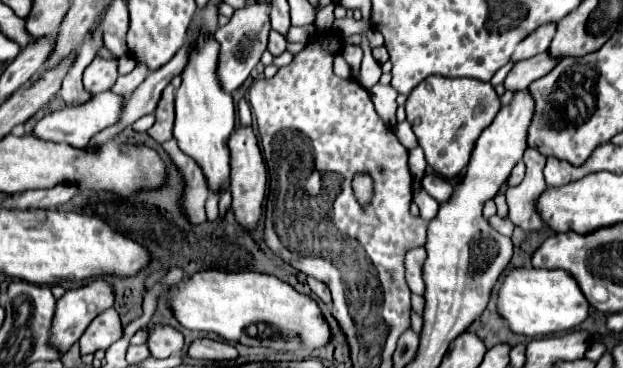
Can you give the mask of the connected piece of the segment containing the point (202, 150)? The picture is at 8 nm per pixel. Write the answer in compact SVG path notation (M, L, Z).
M214 37L206 39L200 49L196 49L182 73L182 87L176 91L176 123L174 123L174 139L180 149L192 157L206 181L210 191L222 193L230 181L230 151L228 137L234 129L234 101L228 93L222 91L216 77L216 59L218 59L218 43Z

